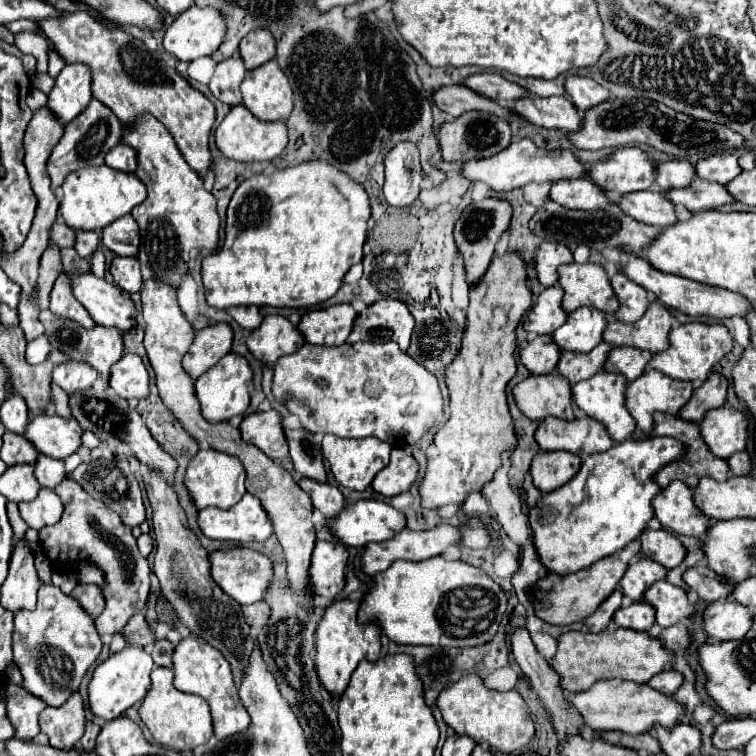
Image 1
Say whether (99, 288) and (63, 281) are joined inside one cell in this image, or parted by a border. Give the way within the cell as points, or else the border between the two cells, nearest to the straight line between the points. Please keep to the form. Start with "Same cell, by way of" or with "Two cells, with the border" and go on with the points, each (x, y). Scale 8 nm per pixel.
Two cells, with the border (68, 274), (72, 281), (75, 297), (87, 309), (96, 325)

